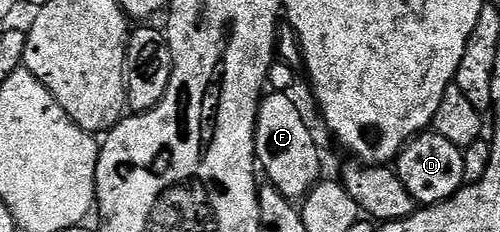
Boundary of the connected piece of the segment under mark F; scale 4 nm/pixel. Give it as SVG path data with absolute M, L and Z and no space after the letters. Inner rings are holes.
M266 92L257 112L255 131L257 164L267 175L266 180L283 196L292 201L301 201L317 185L320 175L321 149L301 114L301 109L285 93Z

